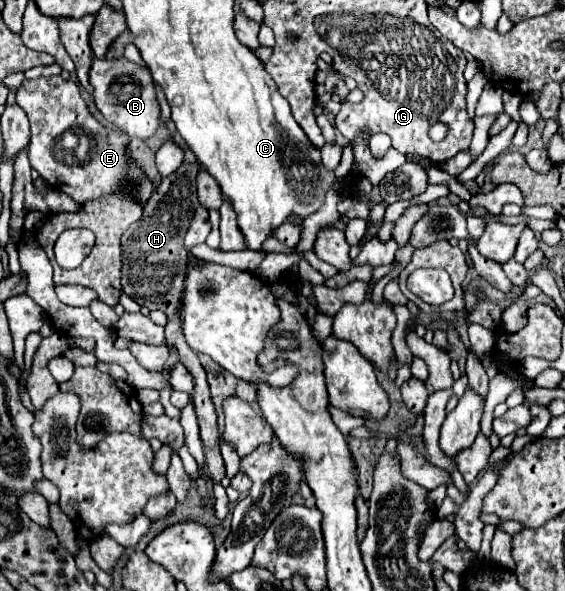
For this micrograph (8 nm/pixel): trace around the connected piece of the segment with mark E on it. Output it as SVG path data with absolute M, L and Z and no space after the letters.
M62 76L24 80L16 94L18 106L30 120L28 156L32 168L54 188L76 202L126 192L140 206L146 204L154 184L130 156L130 136L104 126L86 106L80 88Z

